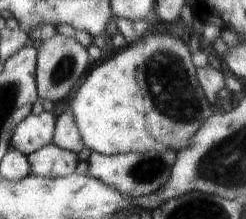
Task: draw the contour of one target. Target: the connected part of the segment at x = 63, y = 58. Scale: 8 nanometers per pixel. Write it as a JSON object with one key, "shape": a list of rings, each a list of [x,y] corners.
{"shape":[[[57,32],[49,40],[38,42],[38,68],[36,68],[36,86],[38,96],[57,103],[64,100],[74,90],[74,85],[86,71],[91,69],[90,58],[84,44],[75,37]]]}

